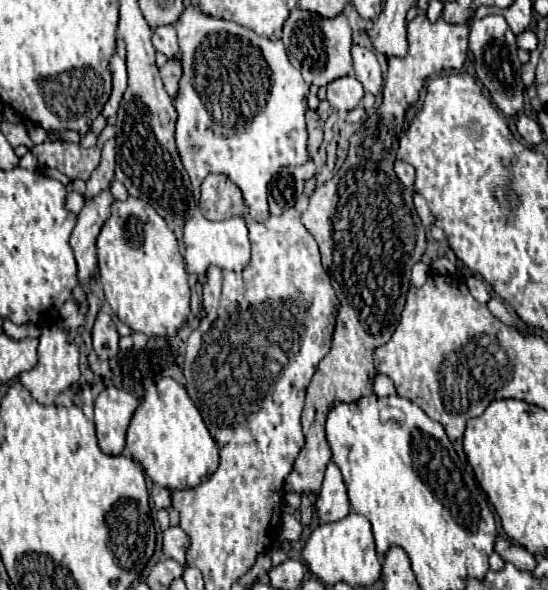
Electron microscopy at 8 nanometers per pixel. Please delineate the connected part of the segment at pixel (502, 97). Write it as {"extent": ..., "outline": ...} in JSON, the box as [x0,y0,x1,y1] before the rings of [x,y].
{"extent":[469,16,525,116],"outline":[[[485,16],[481,20],[471,22],[469,32],[469,50],[475,56],[475,72],[483,86],[489,90],[493,102],[505,116],[517,116],[525,106],[525,84],[521,80],[521,62],[517,58],[517,42],[515,34],[507,26],[503,16]]]}

